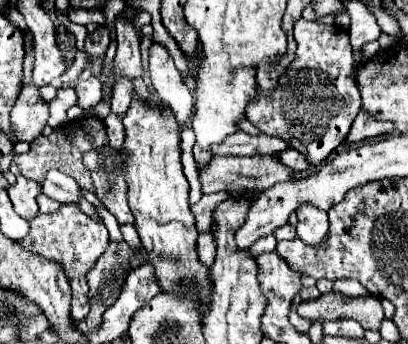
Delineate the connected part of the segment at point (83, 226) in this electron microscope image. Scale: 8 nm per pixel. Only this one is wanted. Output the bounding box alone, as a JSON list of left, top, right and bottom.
[18,205,108,323]

